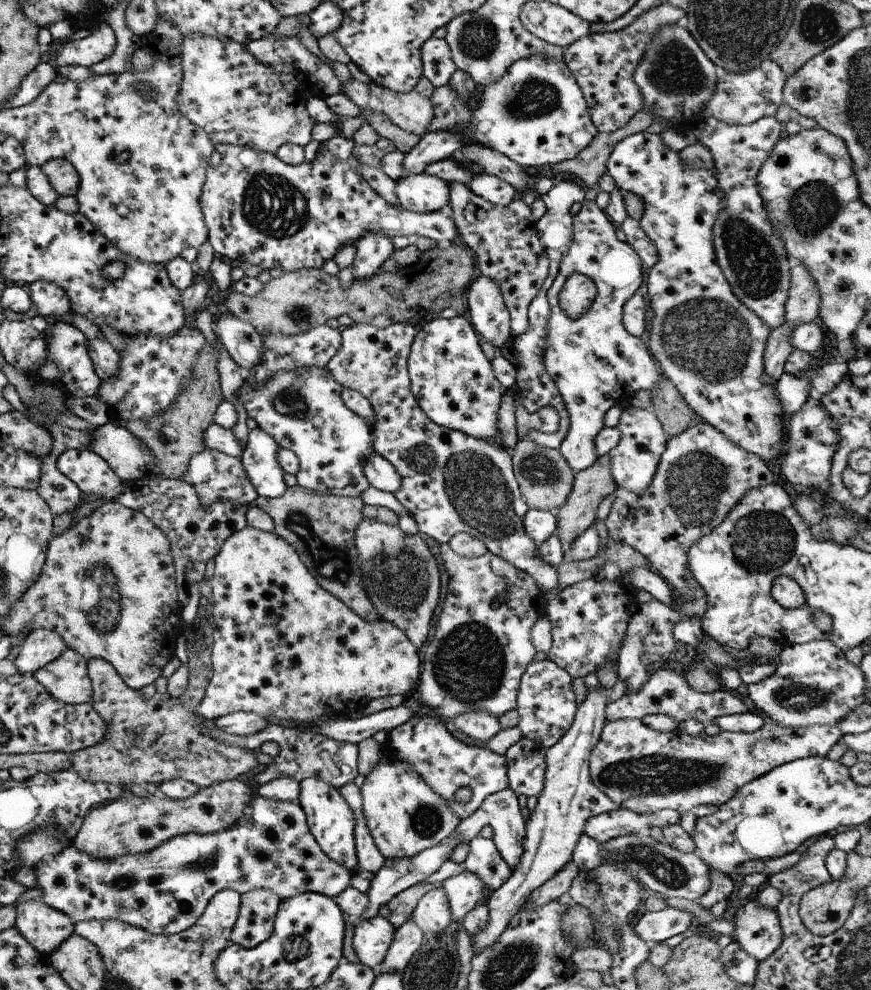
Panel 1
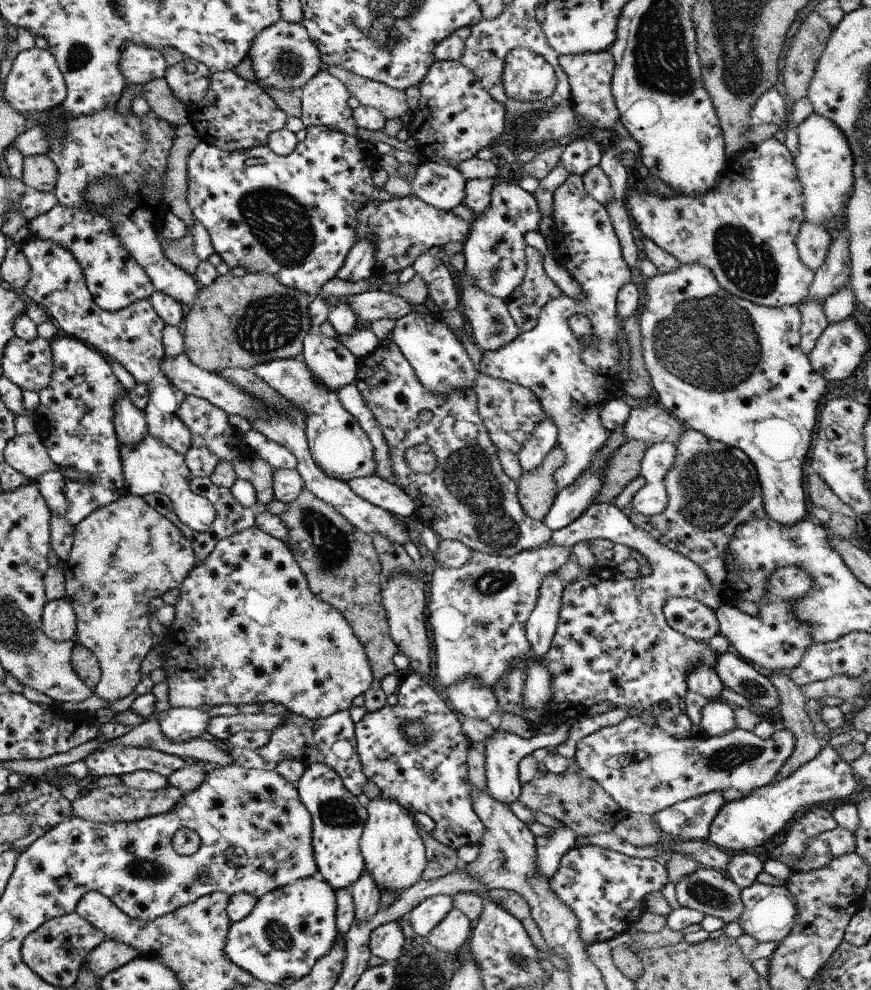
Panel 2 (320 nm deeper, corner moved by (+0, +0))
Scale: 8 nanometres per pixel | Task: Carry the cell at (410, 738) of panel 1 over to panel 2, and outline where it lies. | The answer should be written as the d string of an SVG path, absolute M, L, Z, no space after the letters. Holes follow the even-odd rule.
M407 670L401 673L396 703L366 712L354 723L361 770L379 789L380 796L393 799L411 814L427 814L434 824L429 834L455 852L465 845L479 846L484 831L483 823L471 806L470 784L465 773L465 757L470 742L462 733L459 718L427 680ZM405 720L423 723L426 731L430 732L423 743L411 743L403 738L398 728Z

